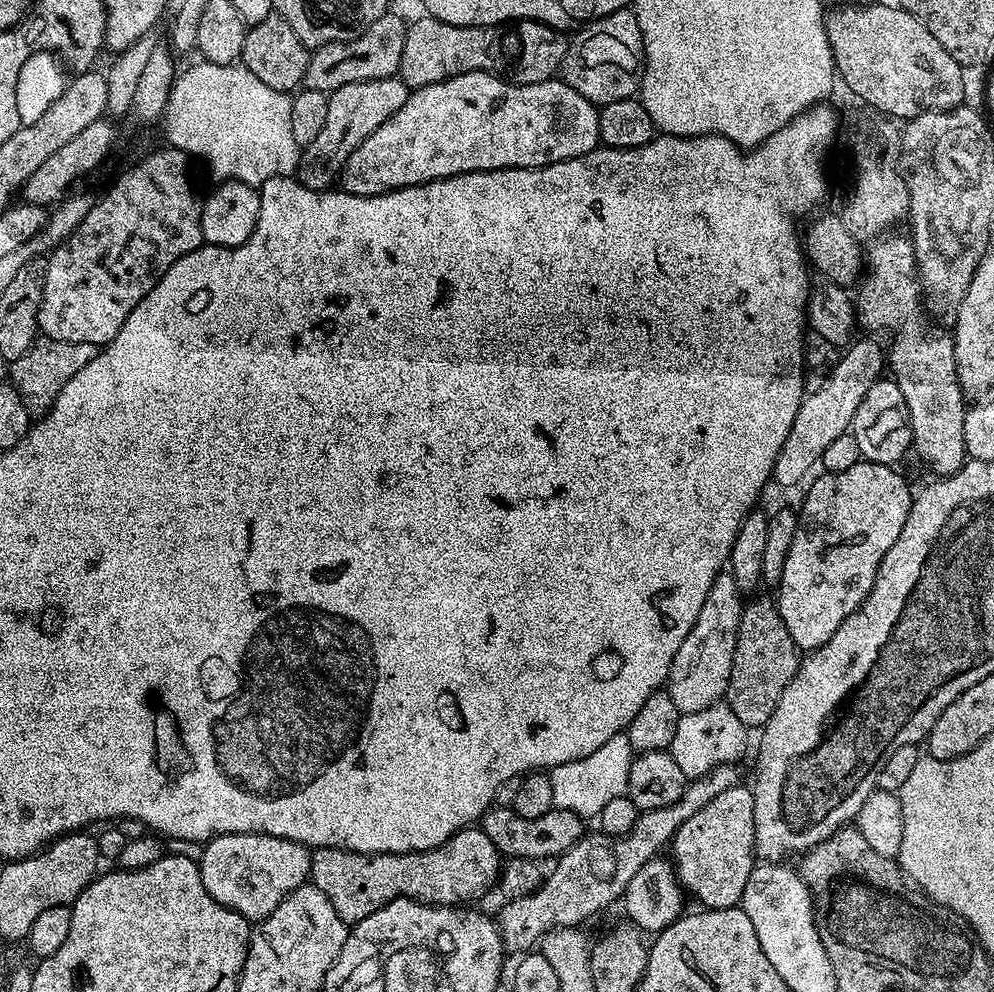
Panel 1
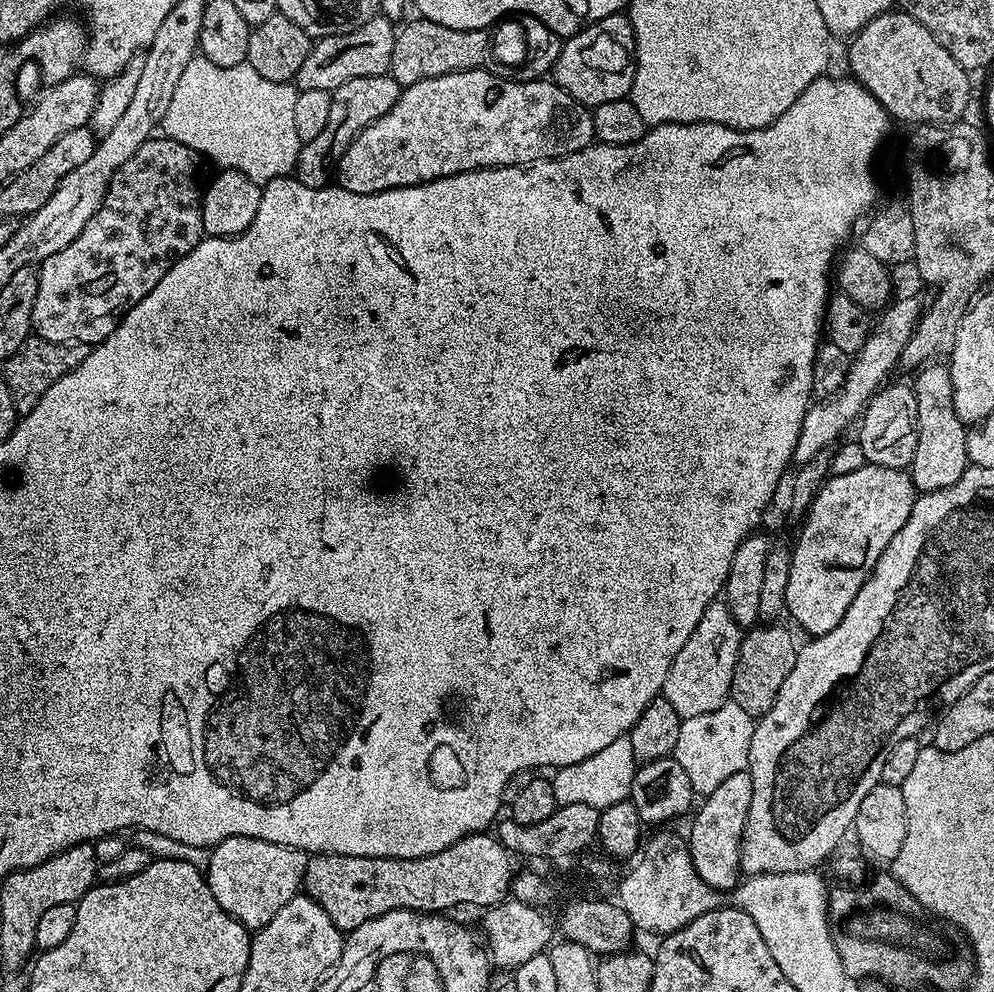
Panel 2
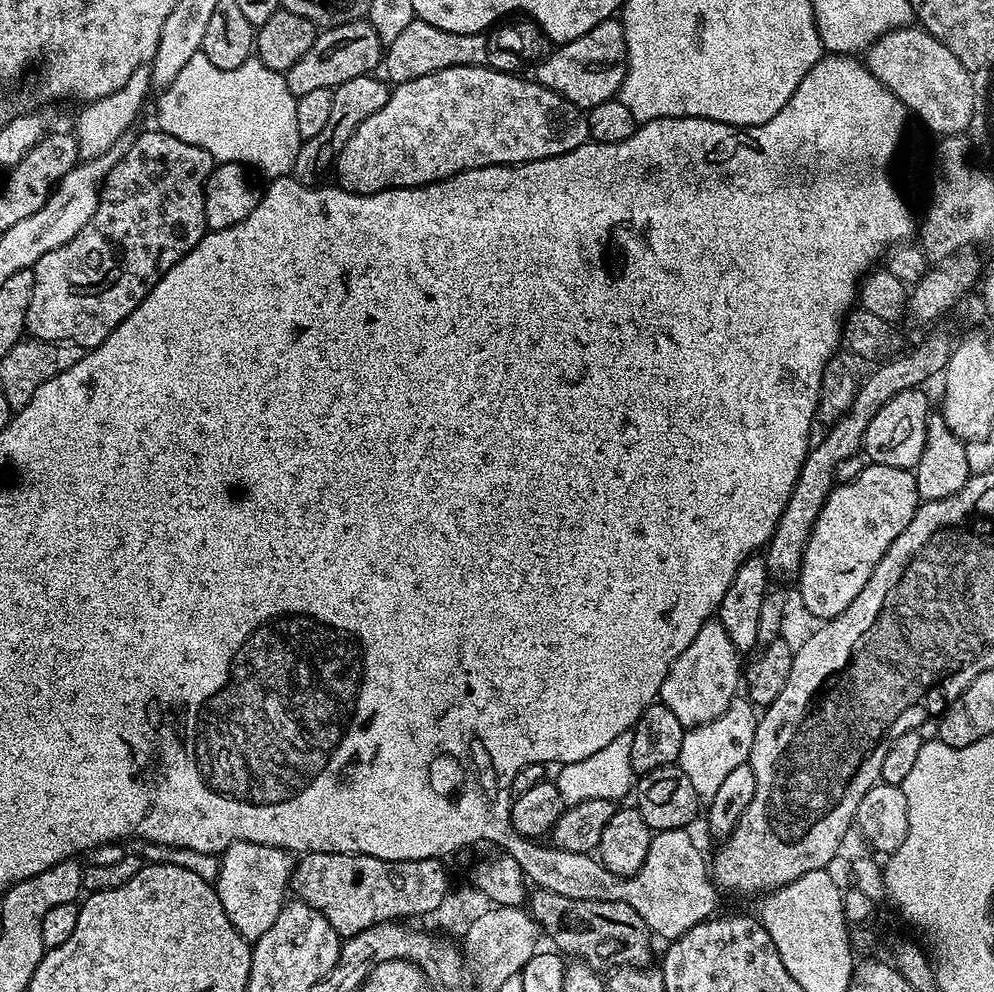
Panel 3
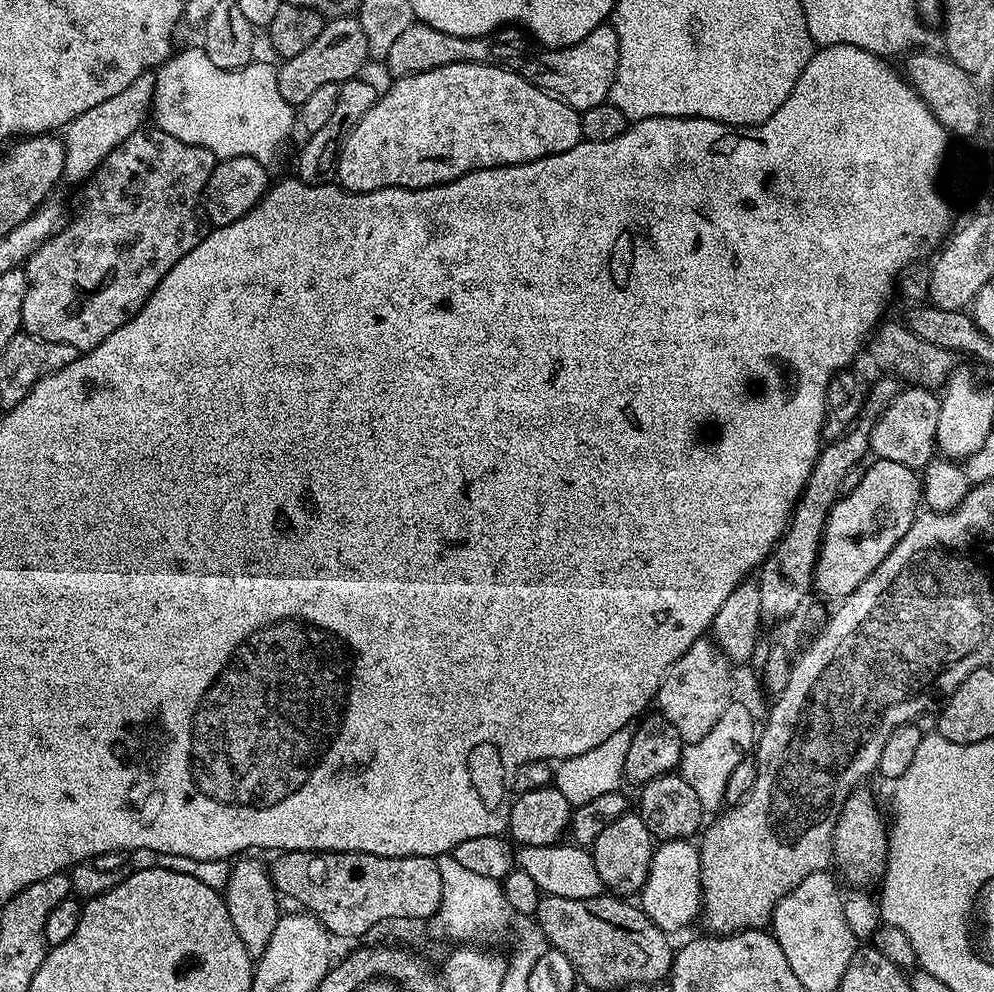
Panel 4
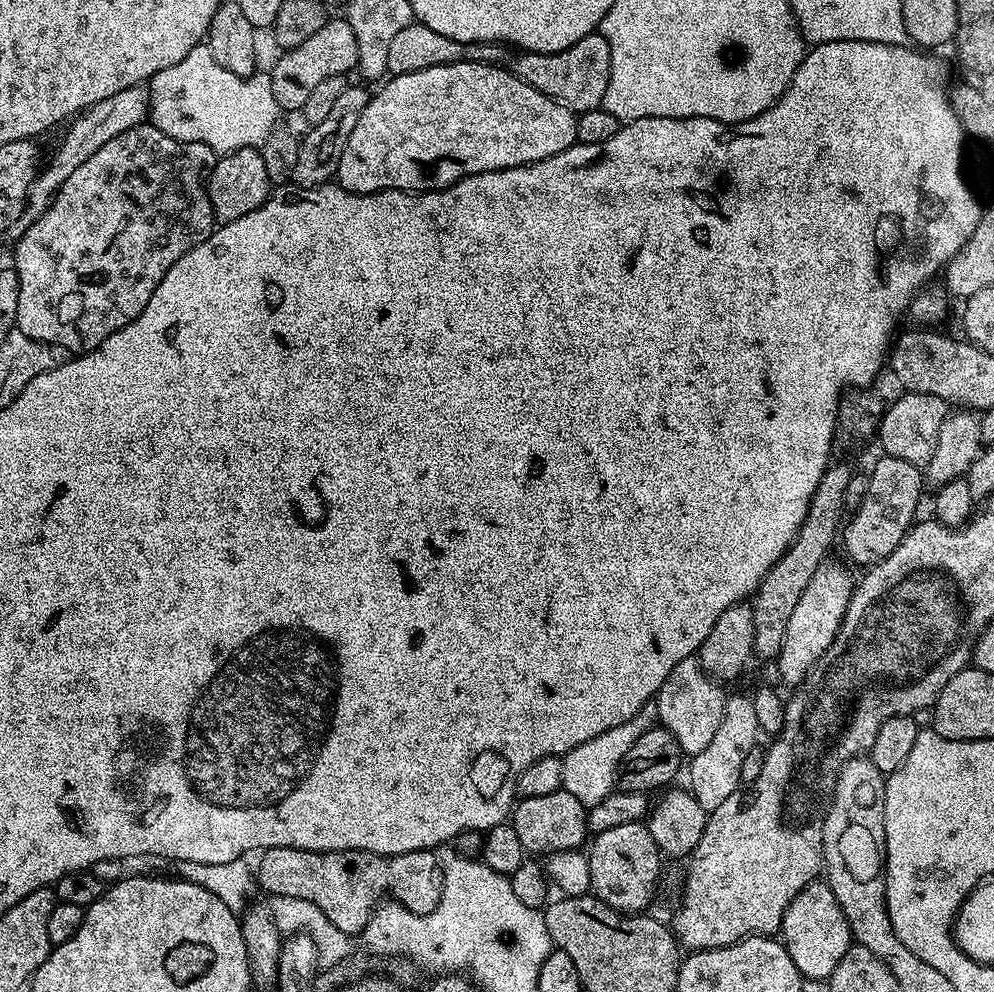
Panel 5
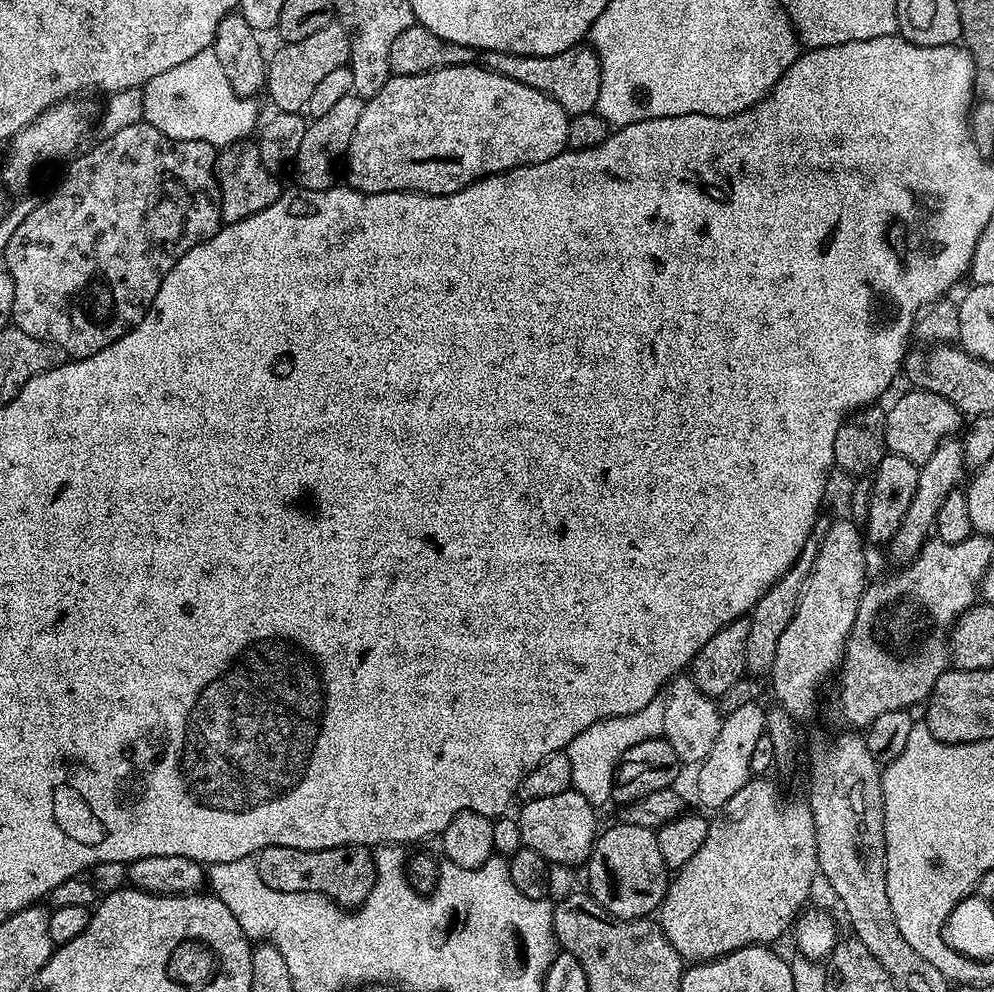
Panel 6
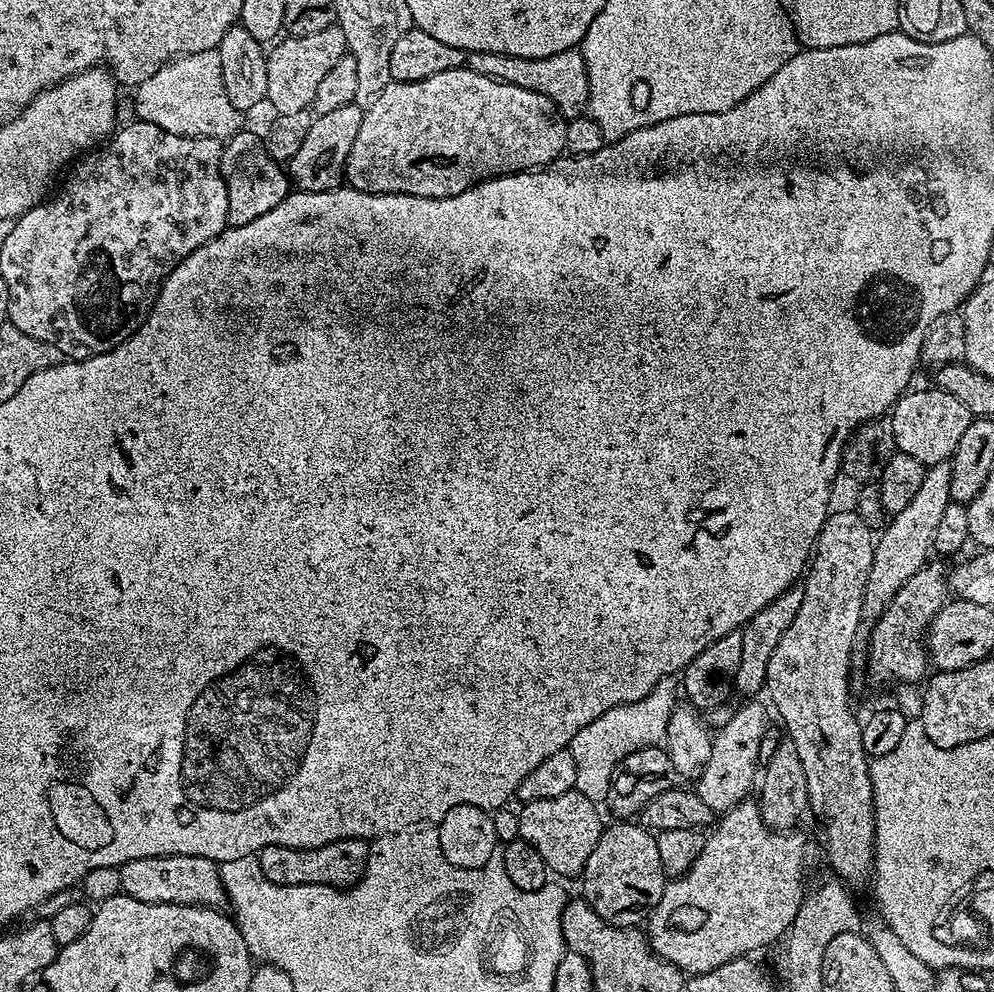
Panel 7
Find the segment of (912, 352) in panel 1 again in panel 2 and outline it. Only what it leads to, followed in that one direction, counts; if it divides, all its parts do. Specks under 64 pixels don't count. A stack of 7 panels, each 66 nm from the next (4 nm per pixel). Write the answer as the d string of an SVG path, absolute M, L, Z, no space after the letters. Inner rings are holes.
M933 362L915 373L914 387L916 401L918 402L918 446L914 450L914 458L910 465L912 484L917 493L933 492L934 490L946 490L946 486L954 486L958 478L970 467L966 454L966 442L968 432L966 426L958 418L954 410L954 398L952 397L952 383L947 367L943 363Z

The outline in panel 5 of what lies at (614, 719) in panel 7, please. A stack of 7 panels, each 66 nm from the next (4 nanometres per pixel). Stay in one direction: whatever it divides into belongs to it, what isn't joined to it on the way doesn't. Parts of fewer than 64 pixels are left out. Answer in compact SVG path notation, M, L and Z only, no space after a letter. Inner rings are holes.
M648 705L634 719L627 720L621 726L611 727L610 730L598 734L598 738L590 738L590 742L582 742L565 752L562 757L563 791L574 794L574 798L578 798L578 802L582 802L587 809L598 806L602 798L617 791L620 766L626 754L634 746L634 742L653 727L655 720L655 707Z

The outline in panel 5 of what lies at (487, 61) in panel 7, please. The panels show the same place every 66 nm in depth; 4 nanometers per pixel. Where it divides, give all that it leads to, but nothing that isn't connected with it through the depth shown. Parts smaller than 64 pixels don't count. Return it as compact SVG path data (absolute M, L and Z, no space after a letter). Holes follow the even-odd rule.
M599 31L591 32L586 38L582 38L582 42L574 42L574 46L561 52L521 51L517 56L520 57L510 64L510 68L516 73L518 79L526 82L526 86L534 86L534 90L567 104L577 114L603 105L606 86L610 82L610 46Z

